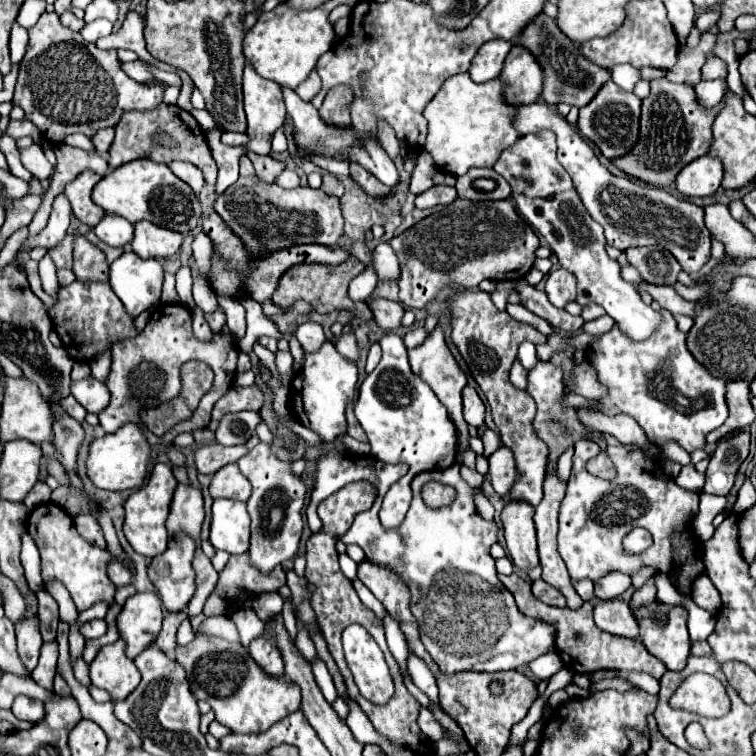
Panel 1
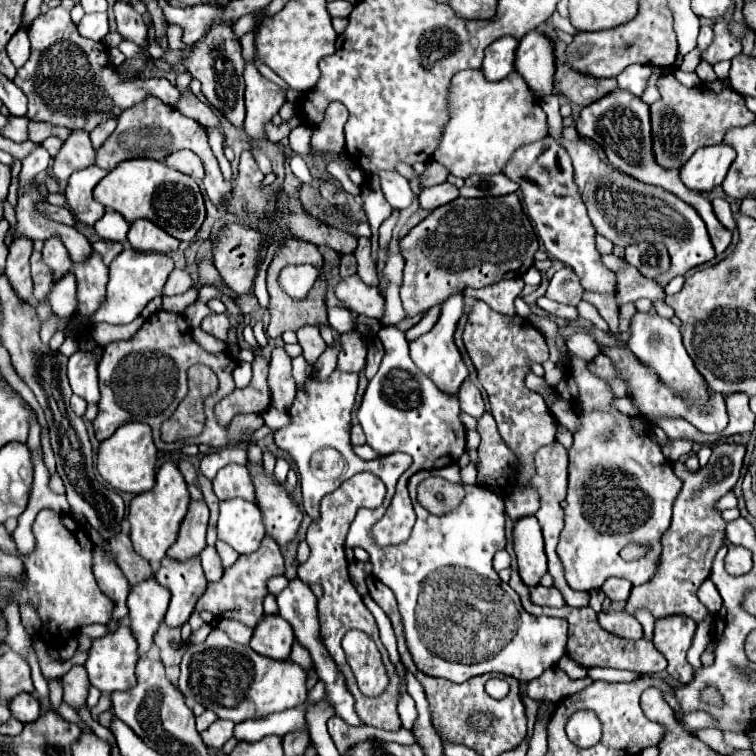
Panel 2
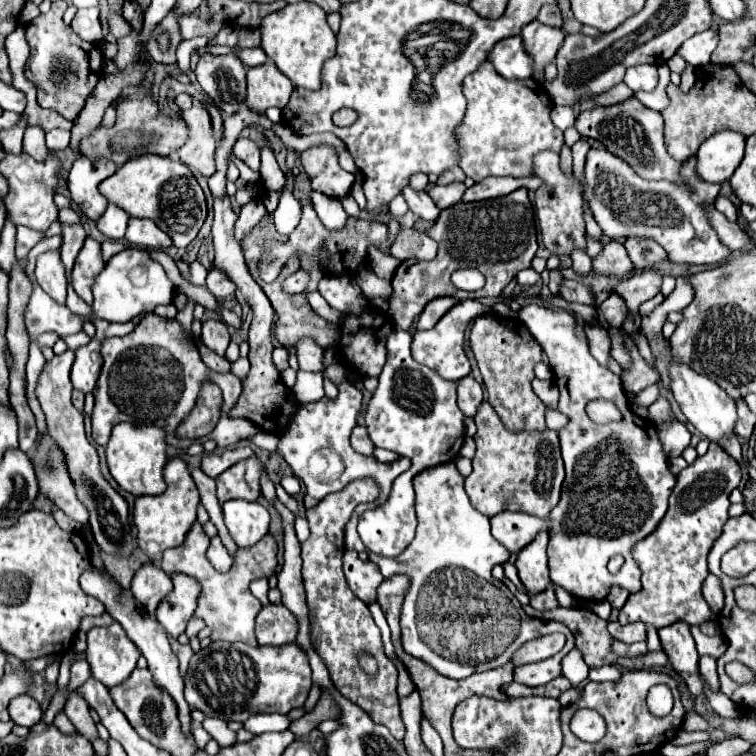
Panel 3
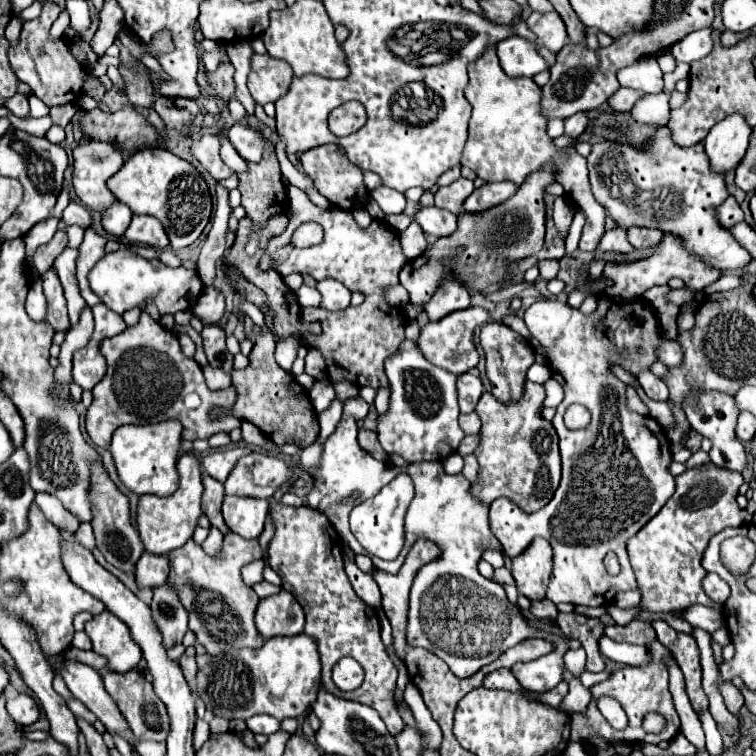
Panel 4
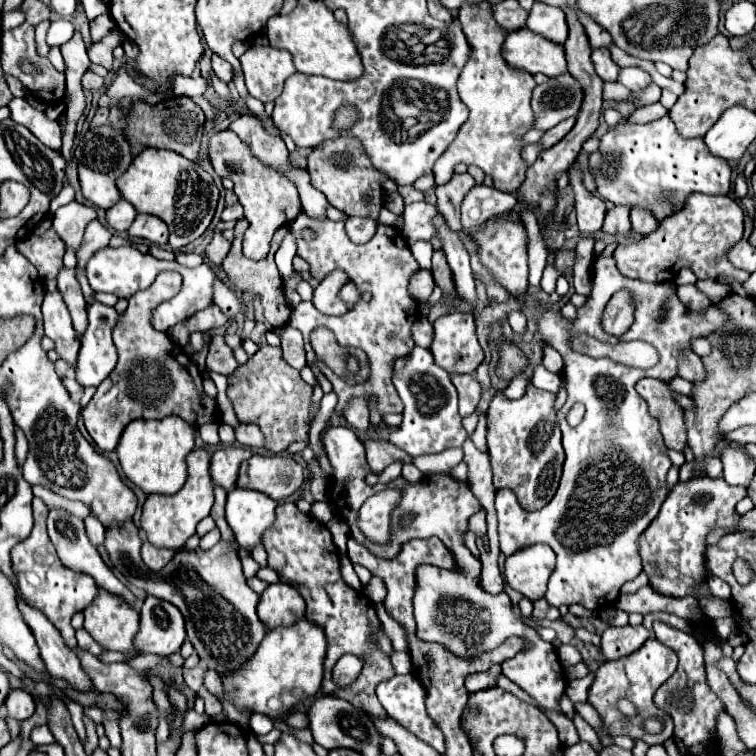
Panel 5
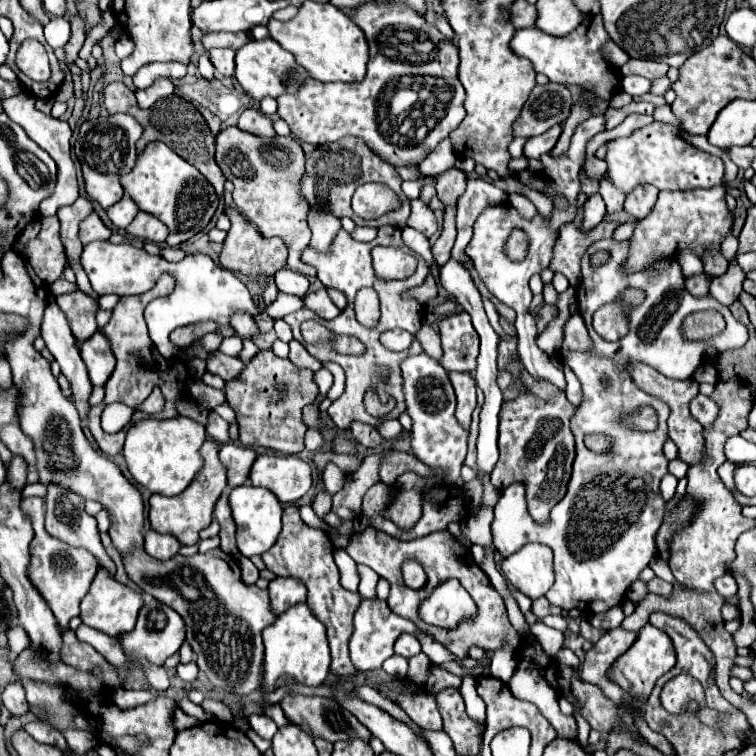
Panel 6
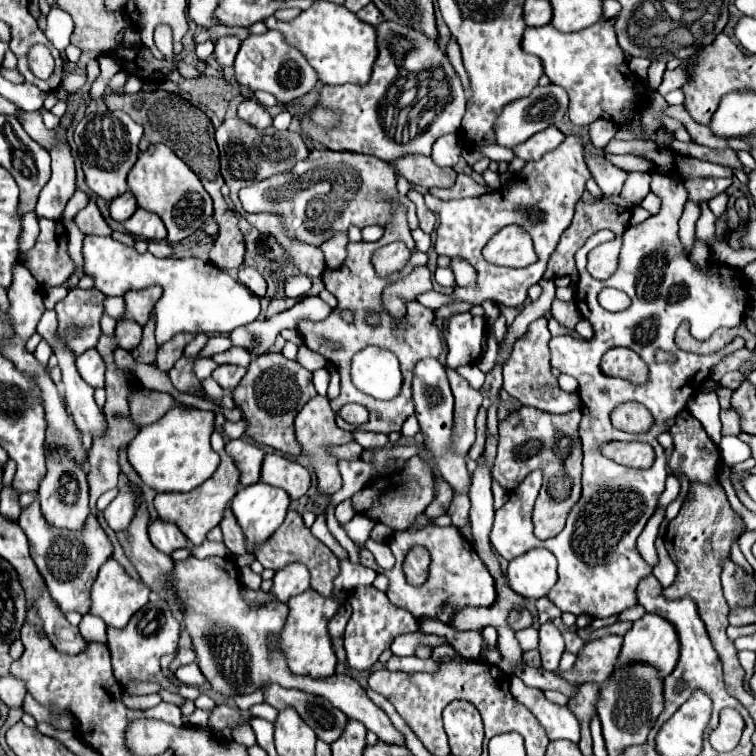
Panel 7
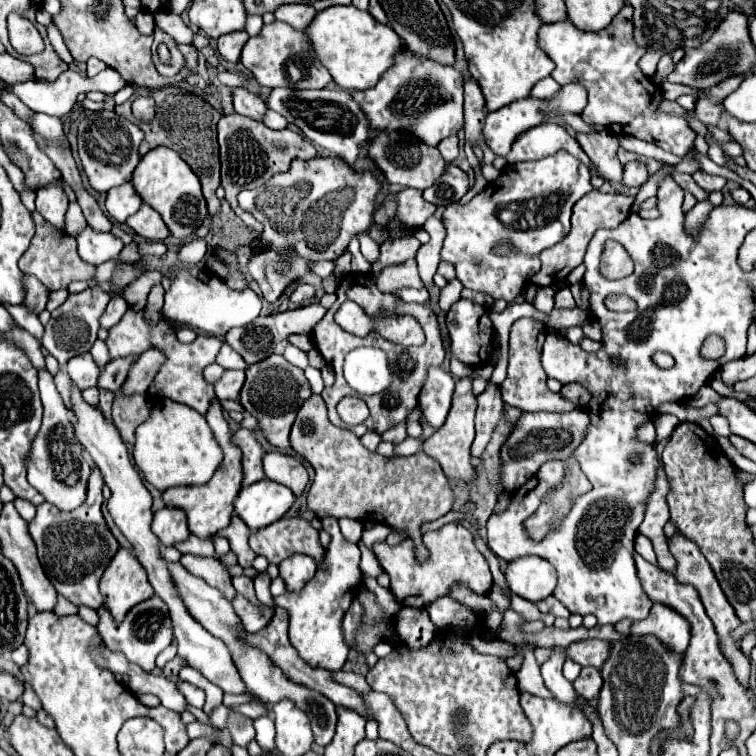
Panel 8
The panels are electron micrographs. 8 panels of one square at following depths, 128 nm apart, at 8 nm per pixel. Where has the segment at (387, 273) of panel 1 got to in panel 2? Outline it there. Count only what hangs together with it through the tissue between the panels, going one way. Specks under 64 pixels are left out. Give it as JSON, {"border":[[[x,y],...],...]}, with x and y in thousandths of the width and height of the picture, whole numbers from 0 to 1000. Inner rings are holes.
{"border":[[[521,278],[521,280],[516,283],[516,288],[511,288],[511,291],[505,294],[505,299],[503,299],[503,325],[508,325],[508,328],[513,325],[516,312],[519,312],[519,302],[524,299],[526,288],[529,288],[529,278]]]}

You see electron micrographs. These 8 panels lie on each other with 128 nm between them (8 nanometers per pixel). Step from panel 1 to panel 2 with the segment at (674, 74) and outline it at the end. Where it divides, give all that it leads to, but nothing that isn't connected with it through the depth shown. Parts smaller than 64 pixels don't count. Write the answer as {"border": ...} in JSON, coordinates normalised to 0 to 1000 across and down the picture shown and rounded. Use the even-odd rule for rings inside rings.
{"border":[[[966,26],[947,29],[944,34],[944,56],[931,69],[931,79],[939,85],[947,85],[952,79],[968,79],[981,69],[981,56],[974,50],[966,40]]]}

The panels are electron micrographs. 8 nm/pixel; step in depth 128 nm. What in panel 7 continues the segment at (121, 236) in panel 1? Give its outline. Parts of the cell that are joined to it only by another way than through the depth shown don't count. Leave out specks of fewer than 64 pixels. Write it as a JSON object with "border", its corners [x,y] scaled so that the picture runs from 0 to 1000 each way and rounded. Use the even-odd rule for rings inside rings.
{"border":[[[164,254],[164,257],[153,259],[153,265],[146,267],[146,286],[153,294],[164,294],[180,280],[180,275],[183,275],[183,270],[180,270],[180,262],[175,259],[175,254]]]}

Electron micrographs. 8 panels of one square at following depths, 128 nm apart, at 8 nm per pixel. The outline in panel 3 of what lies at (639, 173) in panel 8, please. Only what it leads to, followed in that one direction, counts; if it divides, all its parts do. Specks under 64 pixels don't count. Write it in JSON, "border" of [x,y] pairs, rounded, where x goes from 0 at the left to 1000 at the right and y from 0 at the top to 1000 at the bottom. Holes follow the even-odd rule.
{"border":[[[828,315],[825,320],[839,354],[857,354],[881,341],[881,333],[862,315]]]}

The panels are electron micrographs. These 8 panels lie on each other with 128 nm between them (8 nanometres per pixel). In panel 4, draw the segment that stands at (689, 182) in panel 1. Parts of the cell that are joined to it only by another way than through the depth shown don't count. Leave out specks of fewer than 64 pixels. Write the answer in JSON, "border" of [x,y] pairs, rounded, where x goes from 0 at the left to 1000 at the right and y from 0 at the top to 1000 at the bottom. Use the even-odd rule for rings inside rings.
{"border":[[[966,151],[960,153],[958,159],[952,159],[942,172],[939,177],[931,183],[931,201],[939,212],[939,222],[944,228],[963,228],[968,220],[976,220],[979,212],[984,209],[987,204],[987,196],[989,196],[989,185],[992,185],[992,177],[995,177],[995,169],[987,164],[987,159],[979,153],[979,151]]]}

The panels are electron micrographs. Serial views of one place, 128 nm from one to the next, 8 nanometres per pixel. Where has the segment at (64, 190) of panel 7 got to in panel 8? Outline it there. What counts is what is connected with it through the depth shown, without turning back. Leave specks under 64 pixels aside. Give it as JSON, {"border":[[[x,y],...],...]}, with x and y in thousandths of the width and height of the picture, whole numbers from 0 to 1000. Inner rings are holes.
{"border":[[[74,238],[63,249],[56,249],[48,254],[48,278],[74,304],[79,304],[79,307],[87,304],[85,302],[85,286],[90,278],[90,262],[79,246],[79,238]]]}

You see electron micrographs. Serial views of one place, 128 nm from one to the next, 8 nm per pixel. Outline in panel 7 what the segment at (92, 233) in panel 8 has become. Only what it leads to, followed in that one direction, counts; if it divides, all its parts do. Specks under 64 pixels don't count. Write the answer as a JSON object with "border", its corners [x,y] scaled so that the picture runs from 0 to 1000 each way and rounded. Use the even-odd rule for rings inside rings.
{"border":[[[114,312],[108,336],[111,360],[124,365],[124,381],[140,392],[161,392],[169,384],[185,384],[196,376],[212,376],[217,381],[214,394],[204,405],[209,458],[246,439],[304,442],[310,434],[336,426],[344,415],[344,394],[278,347],[262,341],[206,341],[198,333],[183,336],[146,312]]]}

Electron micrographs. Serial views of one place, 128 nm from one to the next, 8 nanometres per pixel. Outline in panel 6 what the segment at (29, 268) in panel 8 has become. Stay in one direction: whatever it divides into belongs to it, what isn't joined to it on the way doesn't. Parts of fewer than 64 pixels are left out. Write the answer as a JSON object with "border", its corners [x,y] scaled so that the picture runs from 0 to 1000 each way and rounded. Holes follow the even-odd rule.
{"border":[[[74,286],[56,288],[56,304],[42,320],[37,320],[32,336],[53,370],[69,376],[85,362],[90,341],[79,320],[79,294]]]}

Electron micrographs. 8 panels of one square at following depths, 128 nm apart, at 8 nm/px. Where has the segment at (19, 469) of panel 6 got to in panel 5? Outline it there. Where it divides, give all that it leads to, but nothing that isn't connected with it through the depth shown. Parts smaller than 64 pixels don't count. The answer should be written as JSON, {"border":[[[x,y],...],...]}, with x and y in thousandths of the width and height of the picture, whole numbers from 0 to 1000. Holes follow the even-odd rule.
{"border":[[[21,566],[21,611],[24,611],[24,616],[32,614],[34,601],[37,601],[37,585],[34,585],[34,577],[26,574],[26,566]]]}

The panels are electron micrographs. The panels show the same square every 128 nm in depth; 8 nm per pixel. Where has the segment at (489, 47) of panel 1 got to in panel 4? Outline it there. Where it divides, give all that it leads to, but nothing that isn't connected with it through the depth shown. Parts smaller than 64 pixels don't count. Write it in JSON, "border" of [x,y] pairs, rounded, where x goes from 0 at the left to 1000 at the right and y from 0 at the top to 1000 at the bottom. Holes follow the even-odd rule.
{"border":[[[675,48],[656,58],[659,77],[664,93],[683,103],[683,101],[706,101],[712,95],[728,93],[728,85],[712,71],[709,61],[688,48]]]}

